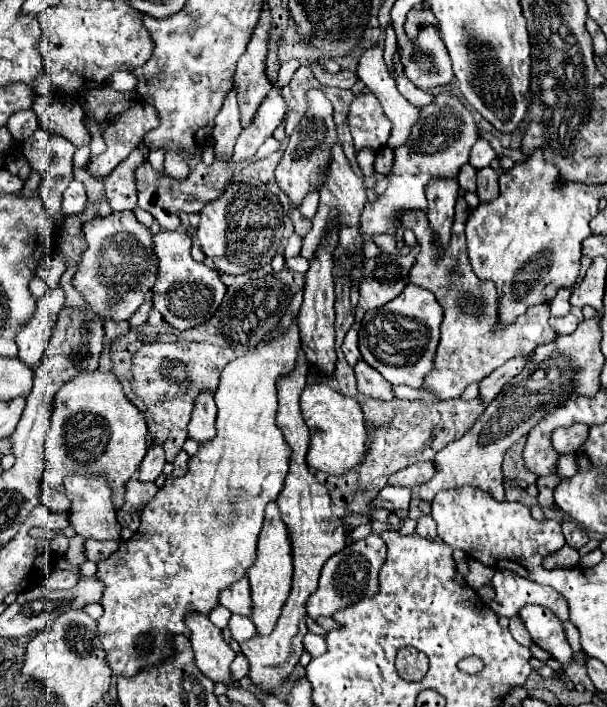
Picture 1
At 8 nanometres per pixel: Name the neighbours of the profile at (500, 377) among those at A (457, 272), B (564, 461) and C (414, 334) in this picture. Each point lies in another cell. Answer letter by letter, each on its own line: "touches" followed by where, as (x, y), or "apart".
A: touches (503, 364)
B: apart
C: apart

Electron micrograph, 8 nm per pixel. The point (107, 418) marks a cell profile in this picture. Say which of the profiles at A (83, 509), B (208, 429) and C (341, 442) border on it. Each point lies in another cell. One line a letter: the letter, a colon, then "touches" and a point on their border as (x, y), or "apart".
A: touches (93, 475)
B: apart
C: apart

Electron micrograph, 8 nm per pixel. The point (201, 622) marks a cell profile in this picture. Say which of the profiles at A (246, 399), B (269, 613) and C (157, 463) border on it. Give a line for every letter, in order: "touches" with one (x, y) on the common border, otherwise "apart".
A: touches (187, 624)
B: apart
C: apart

